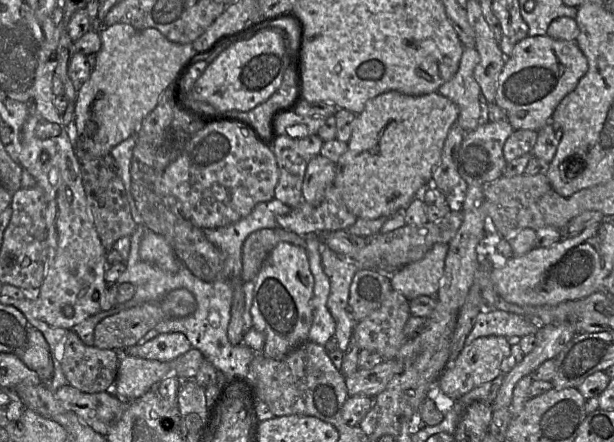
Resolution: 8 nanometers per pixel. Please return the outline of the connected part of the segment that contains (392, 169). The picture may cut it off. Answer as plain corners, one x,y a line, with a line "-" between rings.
393,90
369,99
363,111
356,116
347,150
336,163
333,185
348,210
363,219
390,217
403,212
432,184
433,172
440,162
444,143
458,116
458,106
439,92
411,96

